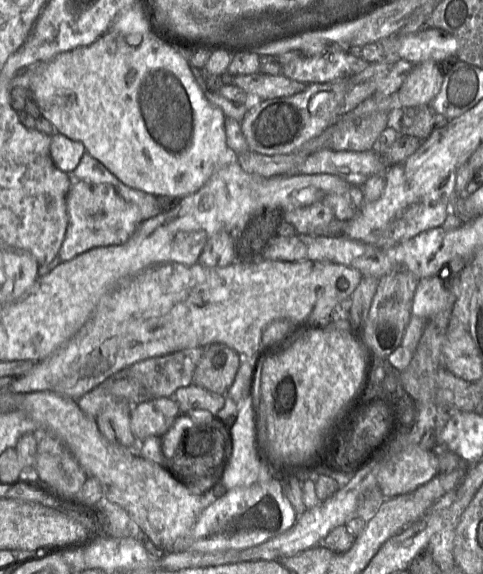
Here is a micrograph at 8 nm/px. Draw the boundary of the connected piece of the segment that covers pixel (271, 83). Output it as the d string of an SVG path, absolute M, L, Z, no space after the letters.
M262 72L236 75L233 84L257 100L289 97L303 91L308 85L289 79L283 74L268 75Z

